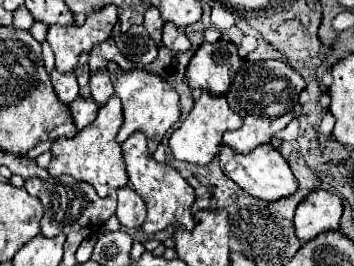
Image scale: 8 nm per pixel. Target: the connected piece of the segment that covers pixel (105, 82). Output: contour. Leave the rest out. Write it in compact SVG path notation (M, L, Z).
M97 70L91 74L91 96L95 98L97 106L103 106L109 96L113 94L113 84L107 70Z

